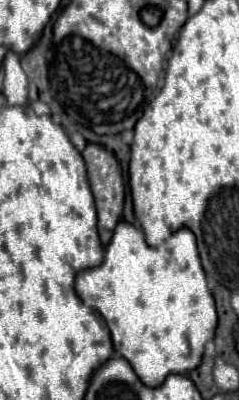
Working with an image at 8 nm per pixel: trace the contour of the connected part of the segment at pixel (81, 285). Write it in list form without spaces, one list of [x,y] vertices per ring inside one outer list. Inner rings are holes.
[[[119,221],[103,263],[75,277],[75,291],[85,305],[99,311],[109,325],[113,349],[129,359],[143,383],[161,383],[169,371],[189,373],[201,363],[205,343],[215,337],[217,311],[207,287],[191,229],[181,227],[163,245],[149,247],[143,231]]]

